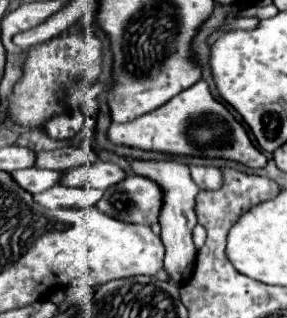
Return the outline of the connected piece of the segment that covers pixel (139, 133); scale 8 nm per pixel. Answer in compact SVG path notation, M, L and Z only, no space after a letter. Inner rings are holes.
M198 80L188 90L180 92L174 100L148 112L126 124L110 124L108 140L118 146L138 148L146 152L160 152L170 156L202 156L202 158L224 158L240 162L248 168L260 170L268 158L252 144L244 126L230 114L230 110L212 98L208 82Z

